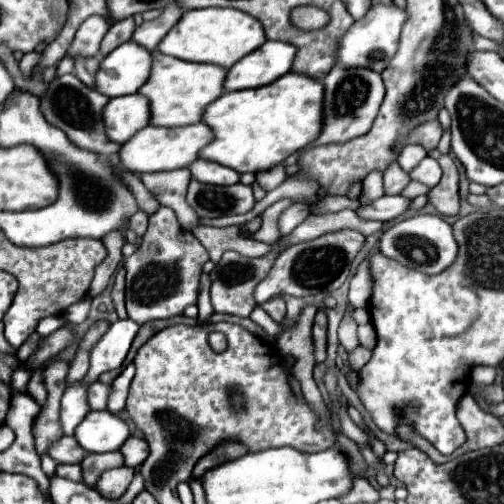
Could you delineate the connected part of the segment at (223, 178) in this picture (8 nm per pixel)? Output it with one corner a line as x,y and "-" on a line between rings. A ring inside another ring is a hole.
196,160
196,164
190,164
190,174
194,180
200,180
204,184
216,184
216,186
230,186
240,180
240,174
232,168
226,168
216,162
208,160

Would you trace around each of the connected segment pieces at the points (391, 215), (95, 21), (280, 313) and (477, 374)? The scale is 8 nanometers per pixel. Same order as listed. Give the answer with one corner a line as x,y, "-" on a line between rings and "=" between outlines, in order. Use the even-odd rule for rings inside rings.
382,196
378,200
362,204
356,210
356,214
362,220
382,220
382,222
388,222
388,220
394,220
394,218
402,216
406,212
408,204
410,204
410,200
404,198
404,196
=
90,16
88,20
82,22
82,26
76,32
76,38
68,50
68,56
96,56
100,40
104,38
104,34
108,32
110,22
104,20
104,16
=
276,296
276,298
272,298
272,300
264,302
264,304
260,304
260,308
266,310
276,322
282,322
284,316
286,316
286,304
284,304
282,296
=
476,366
472,368
472,380
480,382
480,384
490,384
496,378
496,368
490,366

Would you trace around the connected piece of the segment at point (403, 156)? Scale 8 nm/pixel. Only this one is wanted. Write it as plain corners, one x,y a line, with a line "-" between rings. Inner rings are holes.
406,146
398,156
398,164
406,174
410,174
424,156
427,156
427,152
424,152
420,146

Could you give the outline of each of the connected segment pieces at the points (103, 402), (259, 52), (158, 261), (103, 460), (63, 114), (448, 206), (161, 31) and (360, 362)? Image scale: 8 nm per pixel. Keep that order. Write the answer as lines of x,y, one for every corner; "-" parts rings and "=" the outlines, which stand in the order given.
96,380
88,388
88,406
90,406
90,410
106,410
110,392
112,392
112,386
110,384
104,384
104,382
98,382
=
266,42
228,70
224,90
246,90
270,84
290,72
296,48
286,42
=
158,208
150,216
150,226
140,246
122,266
126,270
126,310
136,324
180,316
186,306
198,302
202,266
208,260
206,248
184,232
170,208
=
106,452
106,454
88,454
80,466
82,466
82,482
90,488
96,488
96,480
102,476
102,472
110,468
118,468
124,464
122,454
116,452
=
64,74
56,80
52,80
48,84
46,94
40,98
40,112
46,118
46,122
50,122
52,126
64,130
68,134
68,138
78,144
80,148
92,150
92,152
100,152
104,156
110,156
110,160
116,164
118,162
118,150
120,144
114,144
106,138
104,134
104,120
102,120
102,108
108,102
108,96
88,88
86,84
82,84
74,74
=
450,158
450,170
444,172
442,180
430,188
426,194
428,202
442,216
456,216
460,212
460,196
458,196
458,168
454,158
=
170,4
168,8
164,8
164,12
156,20
142,22
132,34
132,40
148,50
154,50
160,44
160,40
168,34
168,30
180,20
182,12
184,10
180,10
176,4
=
360,346
360,348
356,348
352,354
350,354
350,370
360,370
368,360
370,360
370,356
372,356
372,352
368,350
368,348
364,348
364,346

